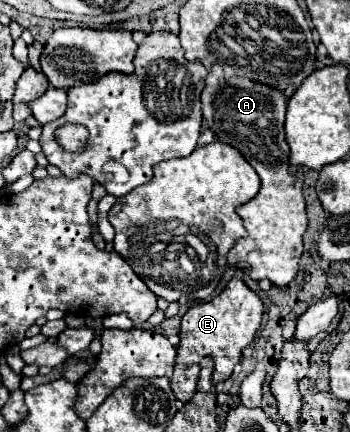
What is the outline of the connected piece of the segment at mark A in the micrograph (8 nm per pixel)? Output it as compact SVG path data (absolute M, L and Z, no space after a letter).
M212 68L206 80L202 104L208 128L216 132L220 142L238 148L262 180L260 192L238 208L248 236L236 240L228 254L228 264L248 268L254 280L268 278L276 286L288 286L298 272L308 218L306 200L302 194L302 174L290 174L290 148L284 138L286 96L252 80L224 80L220 68Z

